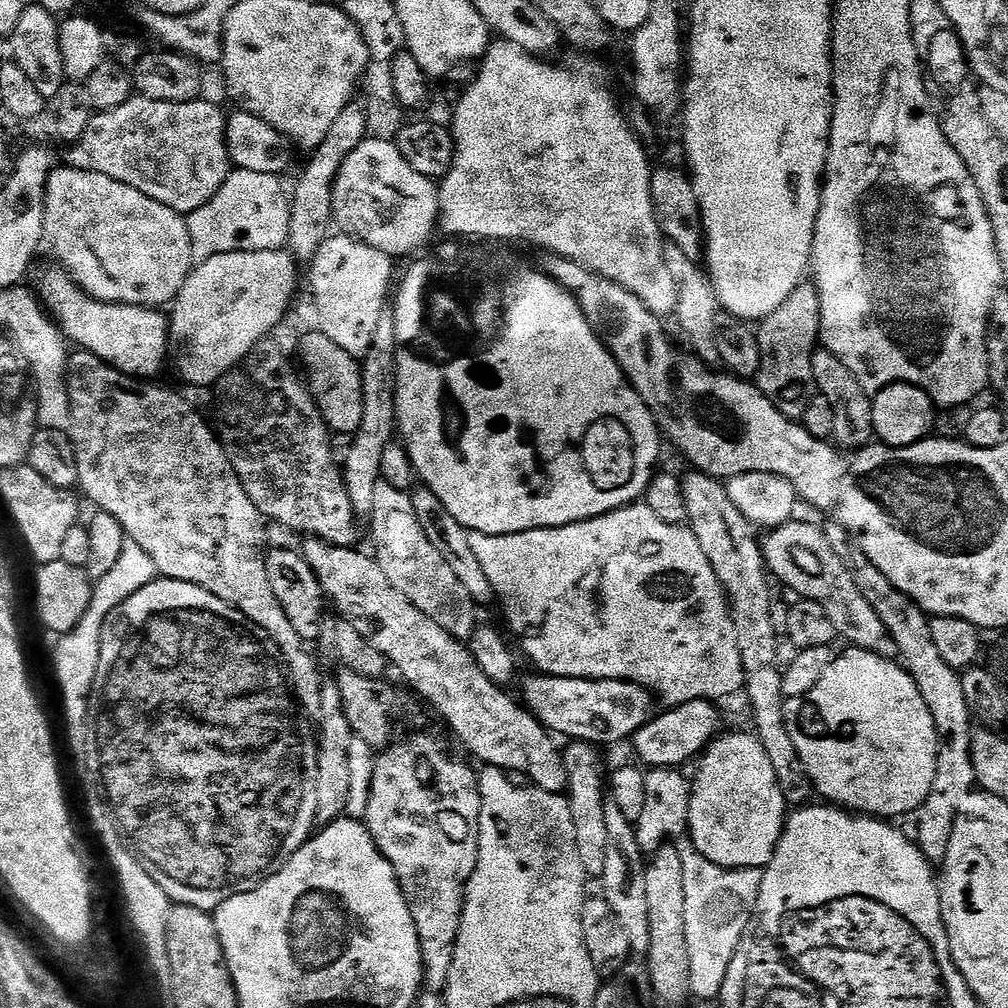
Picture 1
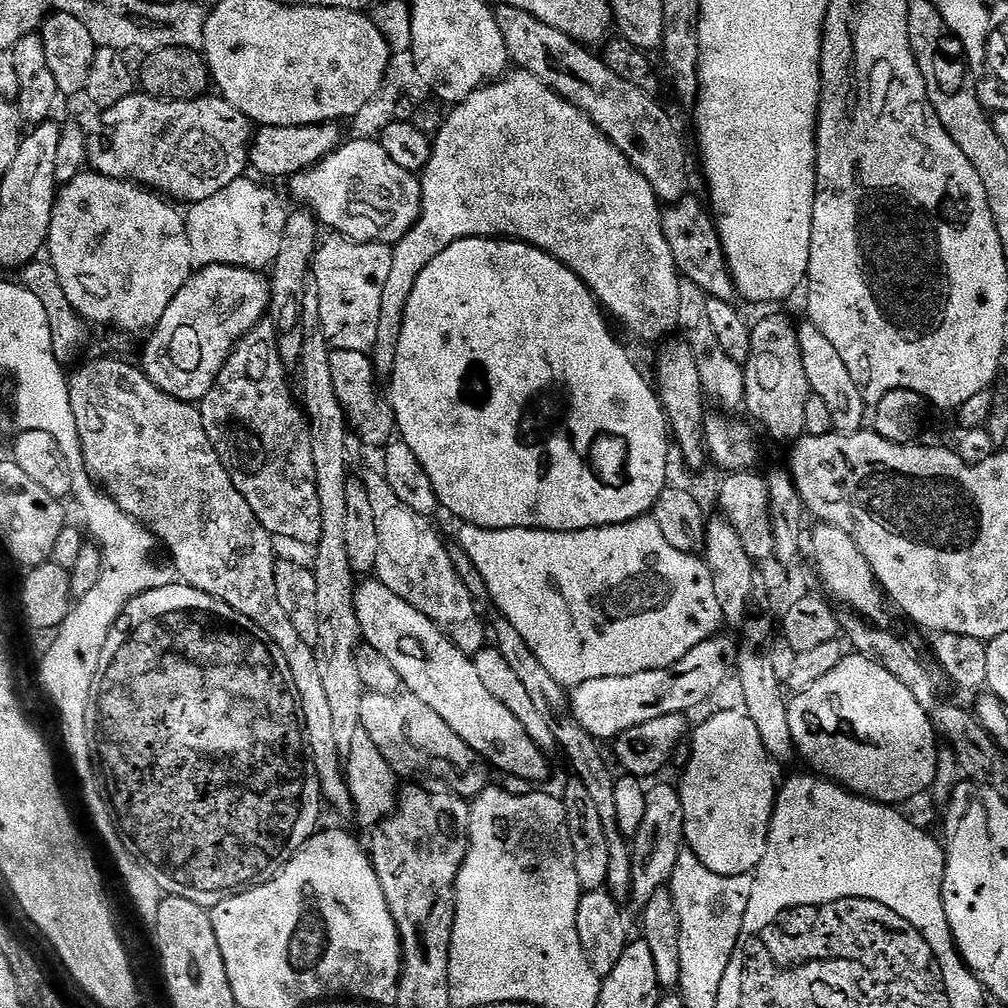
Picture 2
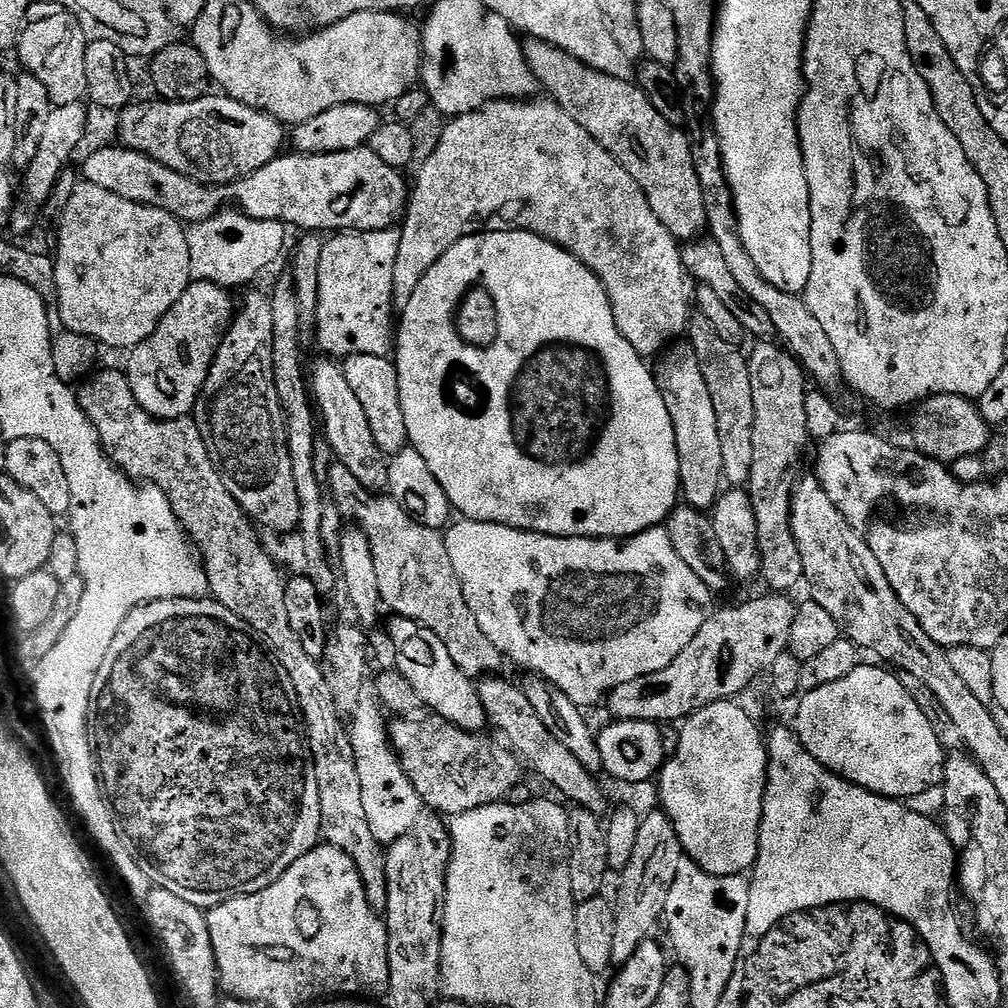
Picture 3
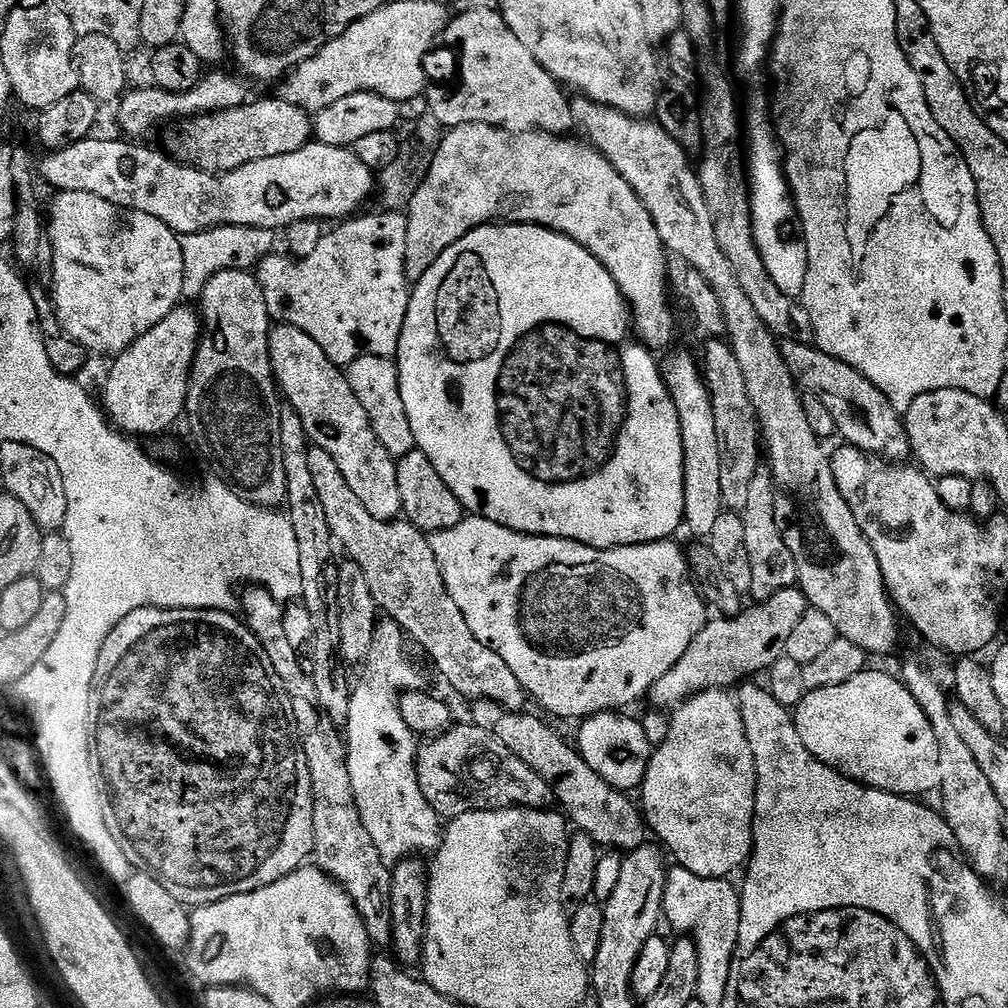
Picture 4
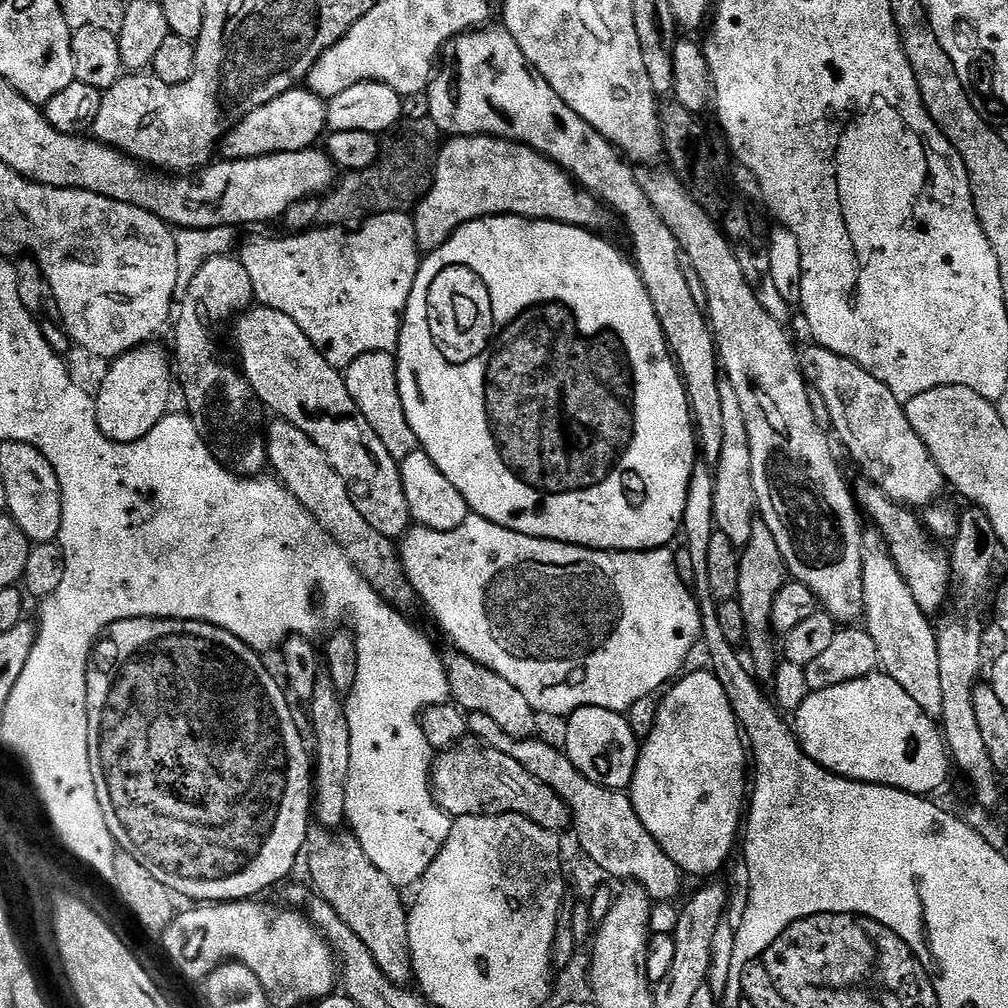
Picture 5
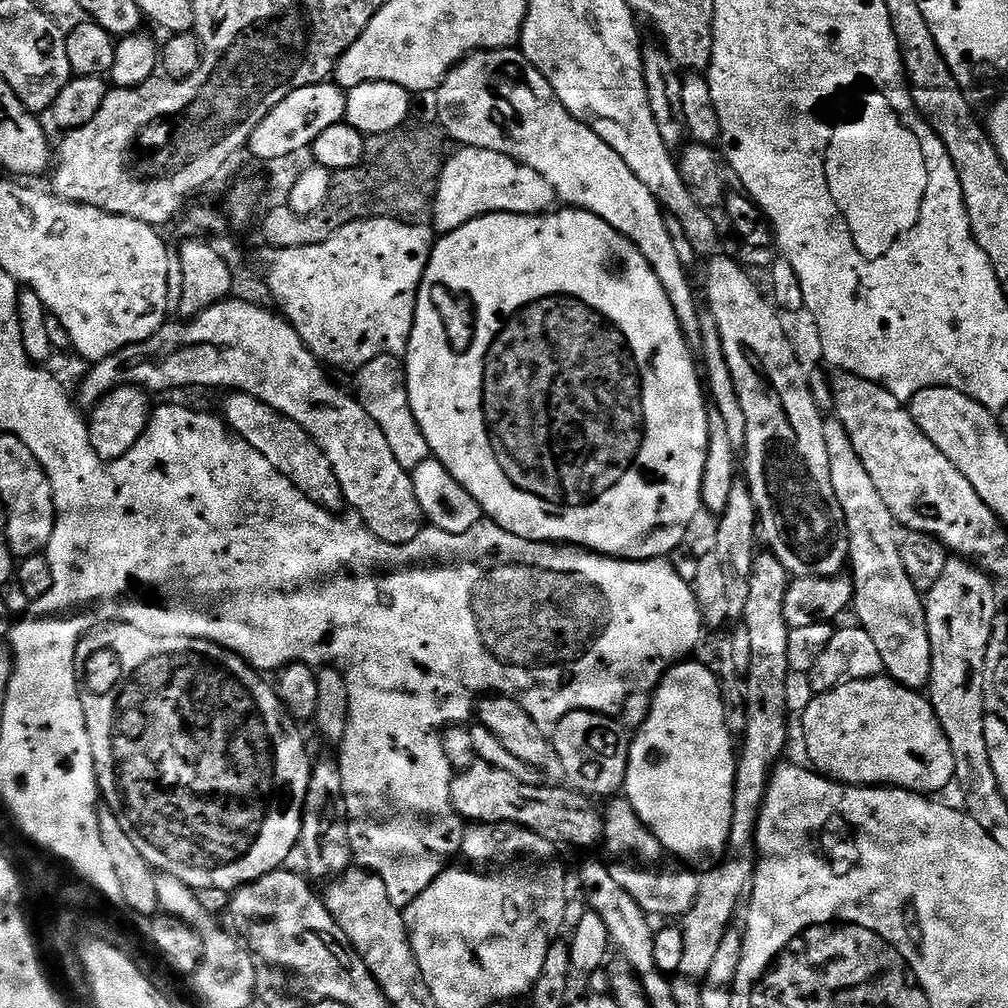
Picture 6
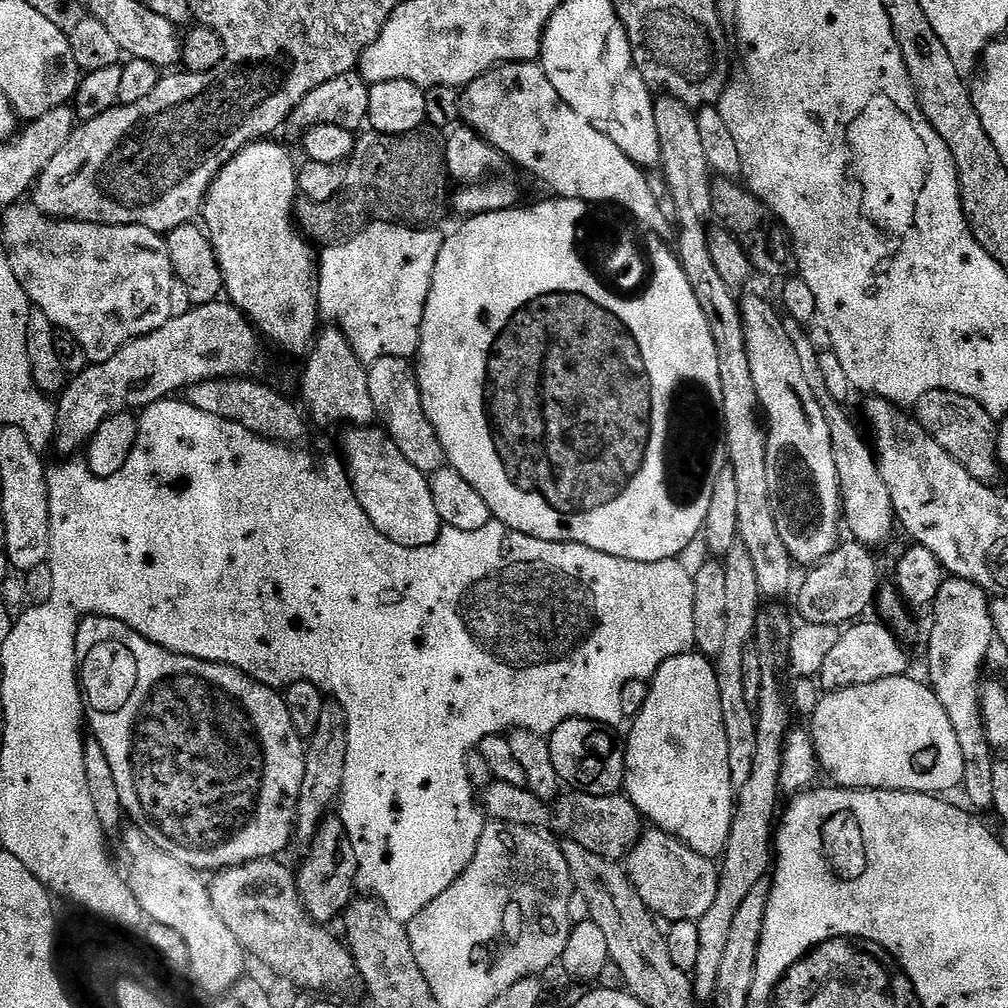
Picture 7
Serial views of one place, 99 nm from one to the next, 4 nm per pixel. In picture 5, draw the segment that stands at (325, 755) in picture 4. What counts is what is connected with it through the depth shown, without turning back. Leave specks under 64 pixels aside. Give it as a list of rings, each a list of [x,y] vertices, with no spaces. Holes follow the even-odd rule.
[[[319,826],[308,829],[306,860],[312,875],[311,887],[315,895],[328,905],[362,938],[366,950],[374,954],[374,960],[388,978],[404,986],[413,979],[410,938],[408,937],[408,908],[400,897],[401,889],[362,850],[358,838],[344,830],[329,830]]]

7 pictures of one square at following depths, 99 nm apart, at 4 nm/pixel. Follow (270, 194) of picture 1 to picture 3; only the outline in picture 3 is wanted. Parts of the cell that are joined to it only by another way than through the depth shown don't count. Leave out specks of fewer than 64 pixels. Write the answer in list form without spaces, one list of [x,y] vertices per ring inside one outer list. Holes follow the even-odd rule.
[[[221,210],[210,218],[199,220],[187,229],[188,245],[190,246],[190,270],[196,280],[205,280],[211,284],[229,290],[235,289],[235,284],[248,284],[259,272],[264,272],[280,256],[284,248],[285,225],[278,220],[259,220],[250,218],[239,210]]]

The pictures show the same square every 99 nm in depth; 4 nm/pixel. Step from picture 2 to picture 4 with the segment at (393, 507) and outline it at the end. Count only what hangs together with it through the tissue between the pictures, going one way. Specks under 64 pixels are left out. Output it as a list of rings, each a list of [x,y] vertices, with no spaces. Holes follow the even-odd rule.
[[[309,447],[310,475],[314,477],[314,487],[318,490],[318,499],[326,510],[326,522],[330,522],[333,541],[345,548],[347,559],[362,566],[362,574],[366,574],[366,582],[370,585],[370,594],[374,594],[377,609],[387,619],[394,621],[406,634],[409,641],[417,640],[424,647],[426,655],[432,659],[432,664],[444,675],[444,680],[460,696],[465,696],[468,702],[473,700],[490,700],[506,706],[506,710],[519,712],[525,707],[526,693],[524,688],[514,678],[514,670],[502,662],[502,658],[490,646],[478,642],[474,638],[474,630],[466,626],[466,618],[462,610],[458,610],[458,602],[450,598],[446,590],[446,582],[440,577],[440,563],[434,559],[431,539],[412,524],[403,519],[379,520],[358,502],[358,497],[350,486],[346,486],[346,478],[342,478],[342,470],[334,463],[334,458],[326,454],[326,450]]]

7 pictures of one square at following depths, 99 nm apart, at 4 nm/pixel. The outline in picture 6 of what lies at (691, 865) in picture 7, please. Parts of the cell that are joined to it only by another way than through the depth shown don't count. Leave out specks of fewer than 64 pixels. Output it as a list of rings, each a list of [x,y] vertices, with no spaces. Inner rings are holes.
[[[612,798],[603,809],[604,838],[602,849],[608,857],[608,873],[638,902],[638,906],[649,917],[684,917],[698,898],[700,876],[691,867],[685,866],[664,850],[654,834],[640,821],[627,798]]]

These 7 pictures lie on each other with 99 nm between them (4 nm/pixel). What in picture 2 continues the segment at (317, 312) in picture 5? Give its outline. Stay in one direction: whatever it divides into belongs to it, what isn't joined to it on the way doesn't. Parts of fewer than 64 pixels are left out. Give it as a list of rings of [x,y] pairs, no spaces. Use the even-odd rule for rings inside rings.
[[[332,234],[329,237],[329,240],[327,237],[317,247],[311,271],[318,286],[322,330],[326,330],[328,343],[335,350],[358,350],[371,353],[378,338],[378,314],[382,314],[382,289],[386,286],[386,277],[390,275],[392,248],[386,244],[357,244],[354,240],[345,240],[339,234]]]

